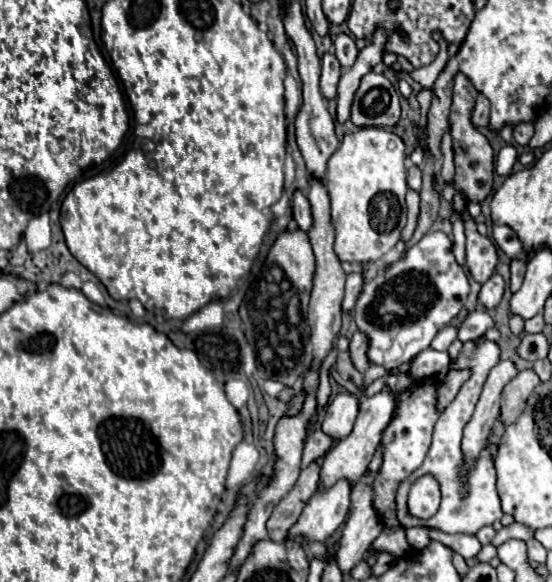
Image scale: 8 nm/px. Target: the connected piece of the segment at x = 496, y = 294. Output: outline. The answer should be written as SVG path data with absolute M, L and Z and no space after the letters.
M495 272L483 286L481 286L481 292L479 292L479 304L487 310L493 310L499 306L503 298L503 278Z

